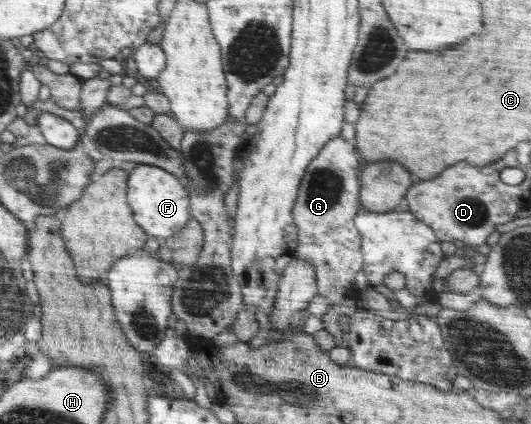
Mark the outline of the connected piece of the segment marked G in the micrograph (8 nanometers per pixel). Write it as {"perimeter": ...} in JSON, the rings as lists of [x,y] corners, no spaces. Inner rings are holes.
{"perimeter":[[[341,136],[328,142],[307,166],[298,187],[297,199],[291,208],[298,241],[293,257],[312,263],[316,268],[318,294],[329,299],[332,305],[351,299],[353,279],[364,265],[362,235],[353,225],[353,217],[359,211],[361,189],[357,167],[359,155],[353,149],[353,143]]]}

